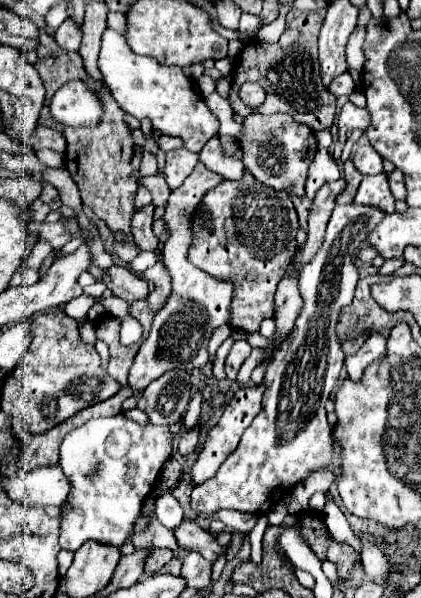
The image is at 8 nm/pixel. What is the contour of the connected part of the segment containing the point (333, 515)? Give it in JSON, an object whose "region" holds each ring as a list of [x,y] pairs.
{"region":[[[326,501],[323,514],[325,514],[324,522],[333,539],[338,543],[347,543],[359,554],[362,551],[361,542],[352,532],[346,517],[339,507],[330,501]]]}

